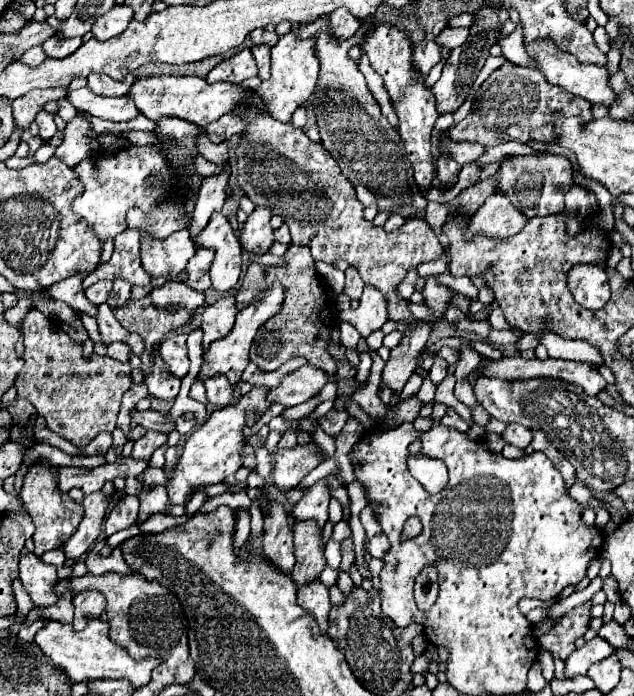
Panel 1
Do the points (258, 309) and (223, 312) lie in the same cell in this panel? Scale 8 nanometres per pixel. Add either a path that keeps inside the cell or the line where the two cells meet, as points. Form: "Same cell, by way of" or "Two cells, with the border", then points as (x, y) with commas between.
Two cells, with the border (204, 349), (208, 348), (210, 343), (216, 342), (218, 339), (228, 335), (234, 326), (236, 315), (239, 312)

